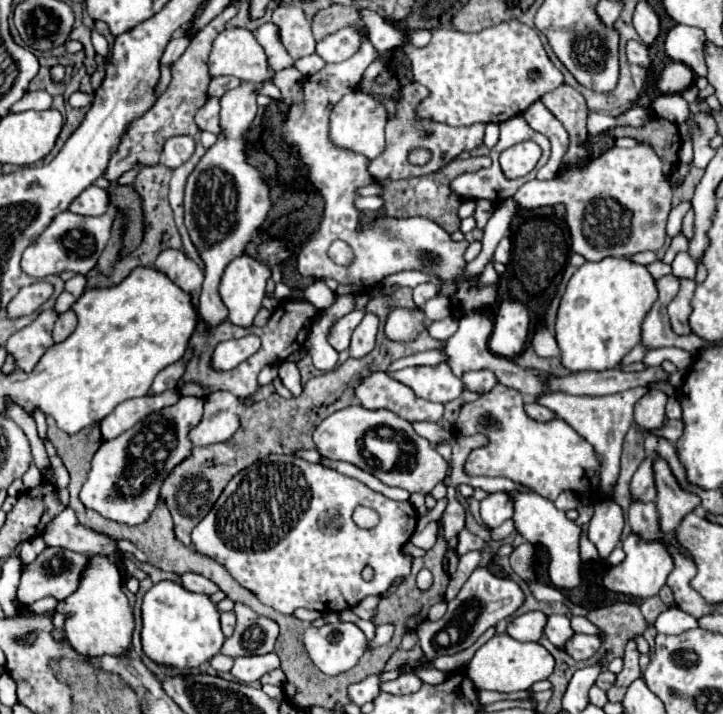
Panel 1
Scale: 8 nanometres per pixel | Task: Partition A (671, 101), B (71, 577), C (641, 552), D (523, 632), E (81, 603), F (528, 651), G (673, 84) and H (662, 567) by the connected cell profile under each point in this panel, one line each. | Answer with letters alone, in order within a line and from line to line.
A
B
C H
D
E
F
G

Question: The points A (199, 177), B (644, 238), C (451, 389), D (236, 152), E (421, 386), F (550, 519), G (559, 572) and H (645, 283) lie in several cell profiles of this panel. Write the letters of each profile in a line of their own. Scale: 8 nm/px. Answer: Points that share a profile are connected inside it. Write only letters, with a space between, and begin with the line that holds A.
A D
B
C E
F G
H

